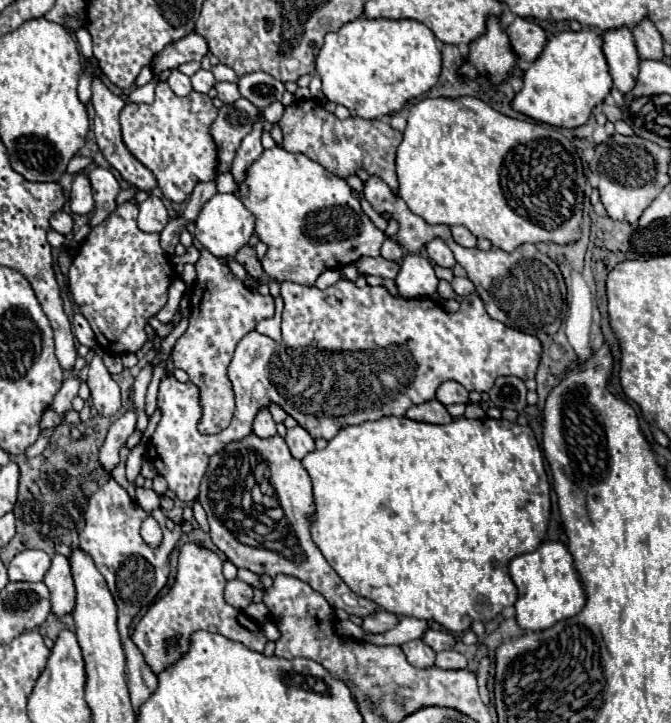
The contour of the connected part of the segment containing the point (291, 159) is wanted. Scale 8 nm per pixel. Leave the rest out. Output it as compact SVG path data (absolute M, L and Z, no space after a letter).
M275 146L247 170L239 198L255 216L255 232L269 246L263 258L267 278L313 286L325 270L339 270L365 256L379 256L385 234L363 212L349 184L303 154Z

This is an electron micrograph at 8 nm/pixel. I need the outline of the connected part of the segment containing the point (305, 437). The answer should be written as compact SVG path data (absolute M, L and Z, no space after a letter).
M295 426L295 428L287 430L285 442L287 442L289 450L291 450L291 456L297 458L297 460L303 460L309 452L315 450L315 442L313 442L313 438L311 438L301 426Z

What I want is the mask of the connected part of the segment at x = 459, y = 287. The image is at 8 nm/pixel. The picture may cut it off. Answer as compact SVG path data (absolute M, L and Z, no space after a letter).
M455 278L451 284L453 284L455 294L459 294L459 296L469 296L475 292L475 286L469 278Z

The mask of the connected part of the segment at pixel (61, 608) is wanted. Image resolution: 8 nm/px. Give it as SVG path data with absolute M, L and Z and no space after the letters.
M53 556L53 564L43 582L51 594L51 612L59 618L71 614L75 608L75 586L69 570L69 560L65 556Z

